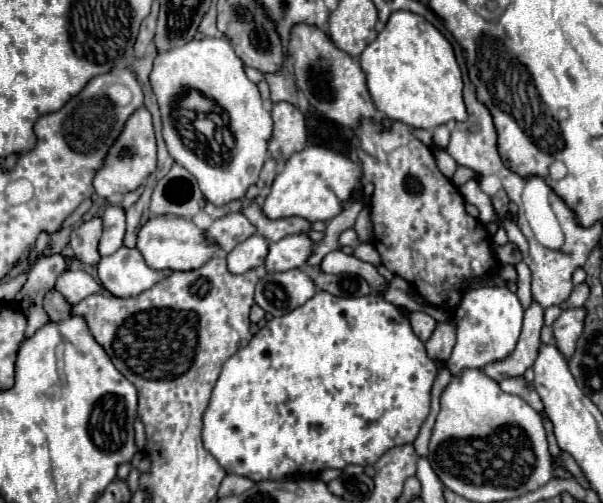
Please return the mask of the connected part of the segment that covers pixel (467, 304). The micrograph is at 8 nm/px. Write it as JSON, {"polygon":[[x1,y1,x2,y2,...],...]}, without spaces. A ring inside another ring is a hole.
{"polygon":[[480,287,468,291,456,309,458,319,458,335,456,345,452,349,450,359,446,361,446,369,452,377,462,375,464,369,482,369,490,363,506,359,520,339,524,309,508,287]]}

